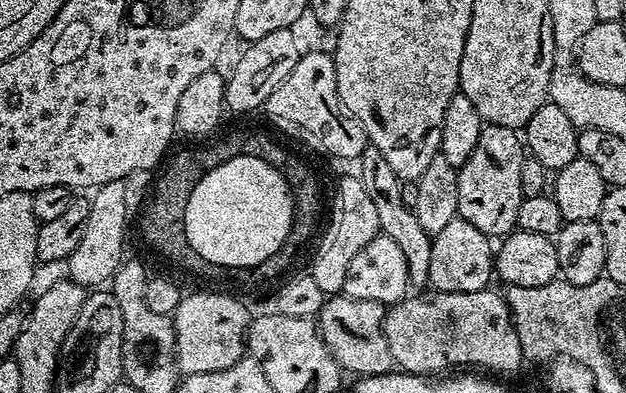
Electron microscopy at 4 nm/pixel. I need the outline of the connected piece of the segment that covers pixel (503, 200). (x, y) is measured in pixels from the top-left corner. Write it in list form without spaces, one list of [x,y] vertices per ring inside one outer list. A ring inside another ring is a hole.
[[[485,124],[478,135],[478,147],[466,163],[459,166],[458,215],[466,223],[474,223],[490,239],[503,239],[516,229],[518,207],[524,201],[522,195],[522,163],[526,146],[521,134],[501,125]]]

